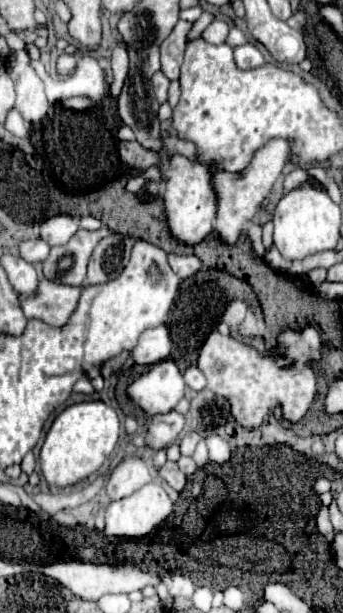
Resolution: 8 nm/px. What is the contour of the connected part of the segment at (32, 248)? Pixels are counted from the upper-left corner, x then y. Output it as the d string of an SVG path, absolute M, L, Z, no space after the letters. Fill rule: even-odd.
M29 239L29 241L23 241L19 245L19 253L25 261L29 263L35 263L35 261L45 261L47 255L49 255L51 247L49 243L45 243L43 239Z

